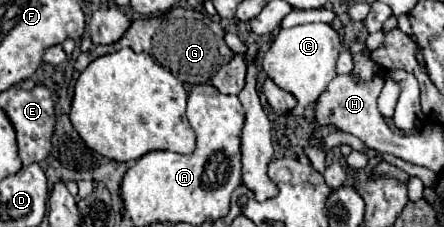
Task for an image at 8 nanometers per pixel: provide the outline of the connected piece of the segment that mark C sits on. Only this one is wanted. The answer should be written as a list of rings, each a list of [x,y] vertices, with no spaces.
[[[307,23],[291,29],[279,29],[269,51],[263,57],[263,69],[267,71],[269,79],[277,83],[277,87],[295,95],[297,107],[291,111],[293,117],[301,119],[305,113],[305,107],[309,107],[333,81],[333,77],[337,75],[335,63],[337,63],[339,51],[341,51],[341,37],[327,23]]]

